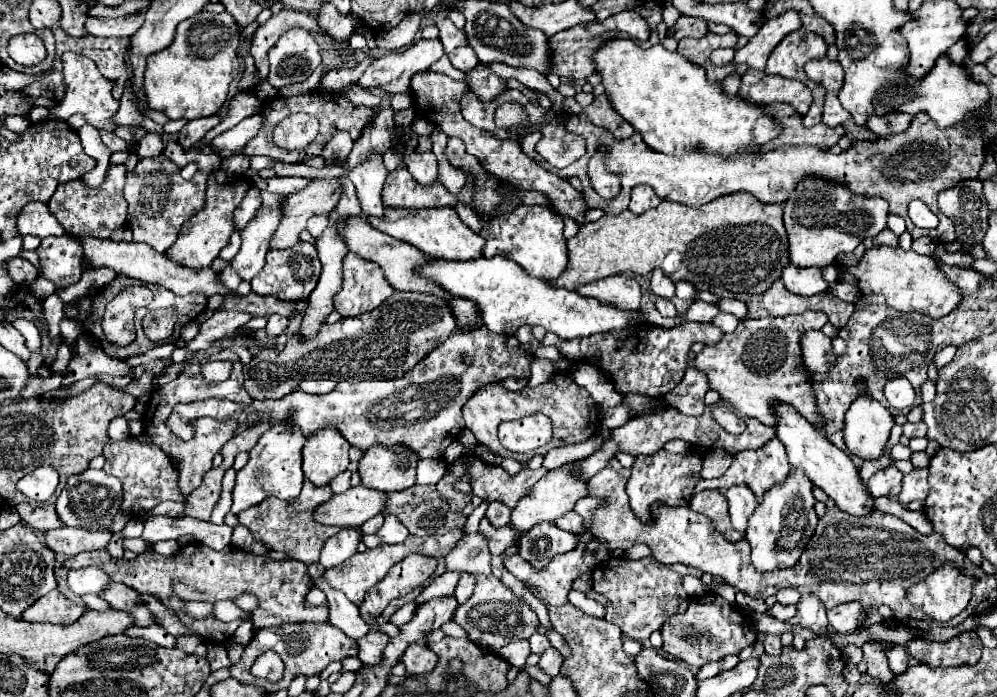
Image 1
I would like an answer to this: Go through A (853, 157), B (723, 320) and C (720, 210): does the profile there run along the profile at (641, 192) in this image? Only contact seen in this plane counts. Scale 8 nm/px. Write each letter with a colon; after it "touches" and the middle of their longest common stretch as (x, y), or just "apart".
A: touches (647, 186)
B: apart
C: touches (643, 211)

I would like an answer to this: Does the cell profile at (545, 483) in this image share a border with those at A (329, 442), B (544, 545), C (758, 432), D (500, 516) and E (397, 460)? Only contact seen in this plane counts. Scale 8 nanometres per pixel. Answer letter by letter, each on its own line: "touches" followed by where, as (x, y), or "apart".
A: apart
B: touches (538, 523)
C: touches (579, 472)
D: touches (510, 516)
E: apart

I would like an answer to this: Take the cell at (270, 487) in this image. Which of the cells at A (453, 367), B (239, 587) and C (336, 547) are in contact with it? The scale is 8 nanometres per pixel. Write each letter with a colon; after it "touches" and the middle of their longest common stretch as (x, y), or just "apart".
A: touches (299, 429)
B: apart
C: apart

